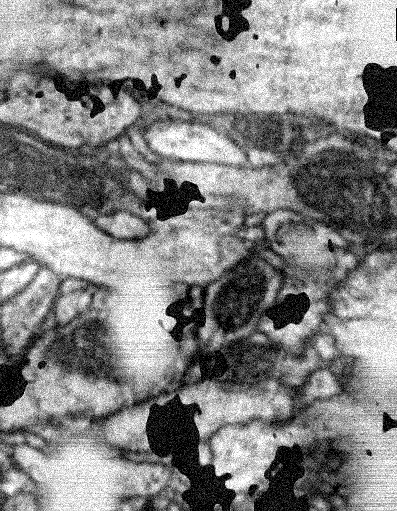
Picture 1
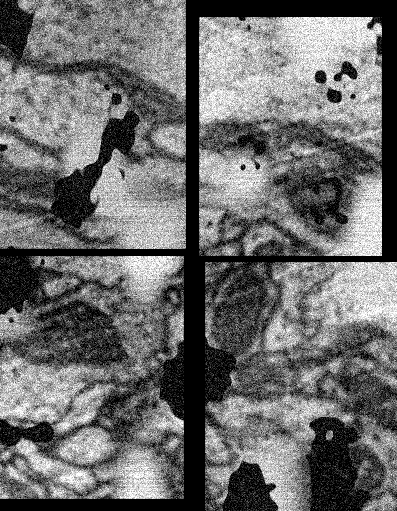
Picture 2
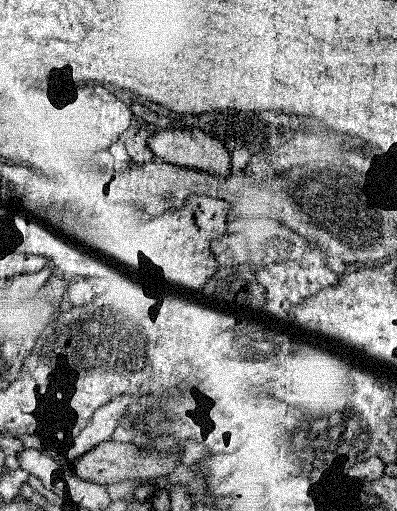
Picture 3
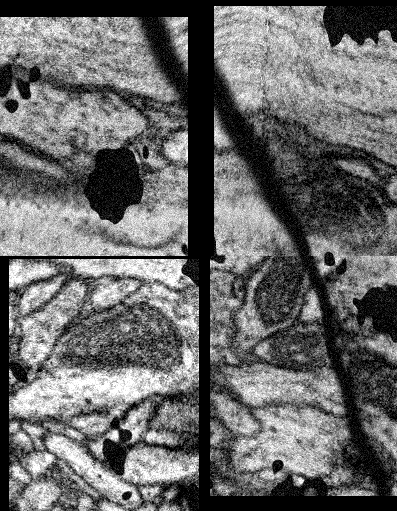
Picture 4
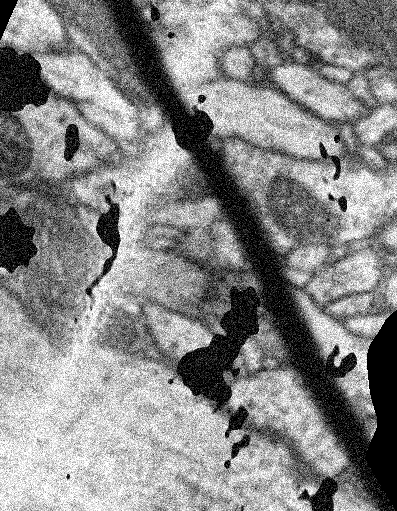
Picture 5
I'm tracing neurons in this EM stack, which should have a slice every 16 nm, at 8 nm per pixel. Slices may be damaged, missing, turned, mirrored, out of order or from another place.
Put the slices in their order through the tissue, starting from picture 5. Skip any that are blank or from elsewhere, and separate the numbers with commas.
5, 1, 4, 3, 2

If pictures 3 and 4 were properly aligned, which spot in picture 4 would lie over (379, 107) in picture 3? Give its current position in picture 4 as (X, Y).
(366, 119)

